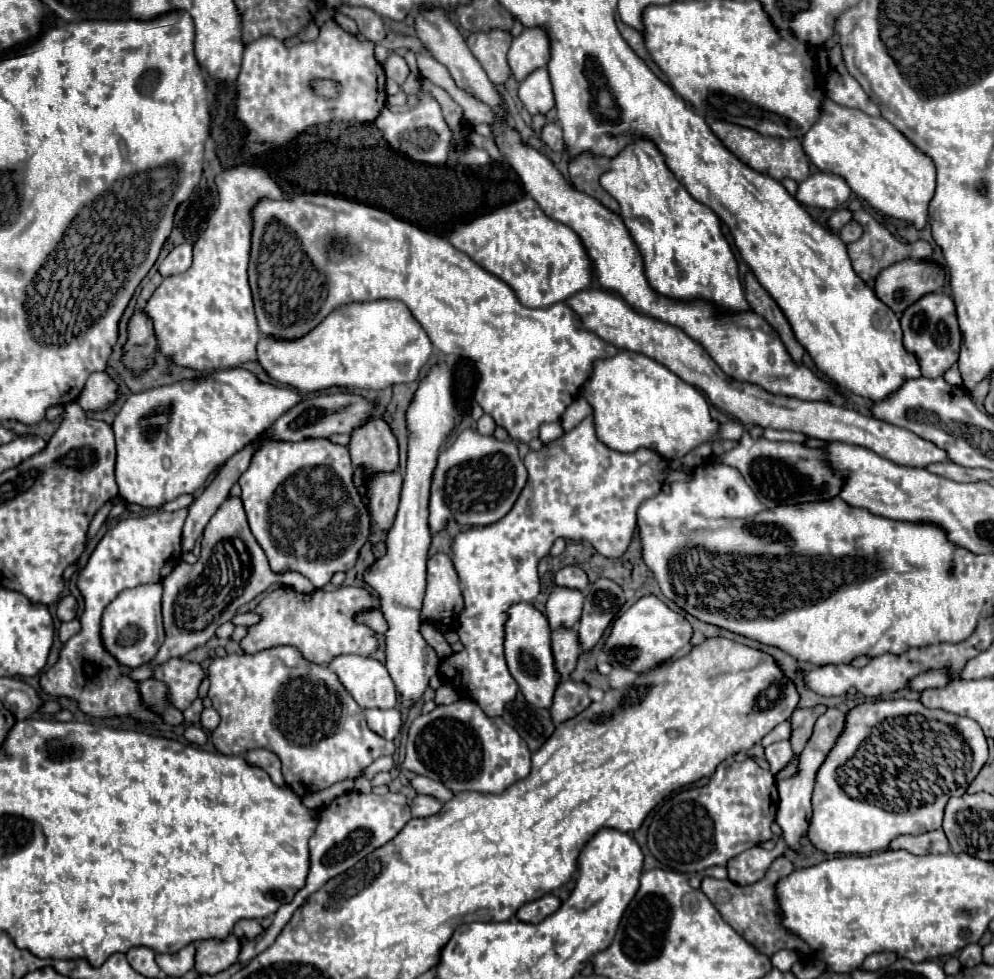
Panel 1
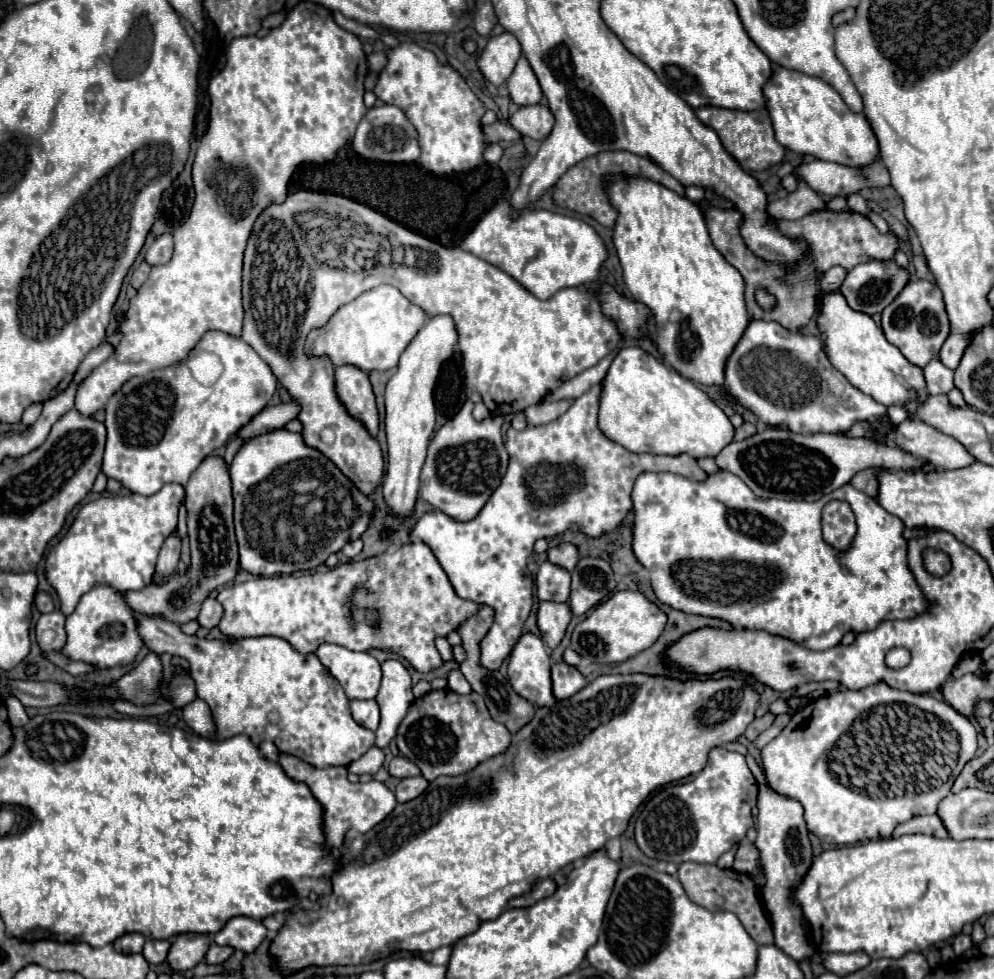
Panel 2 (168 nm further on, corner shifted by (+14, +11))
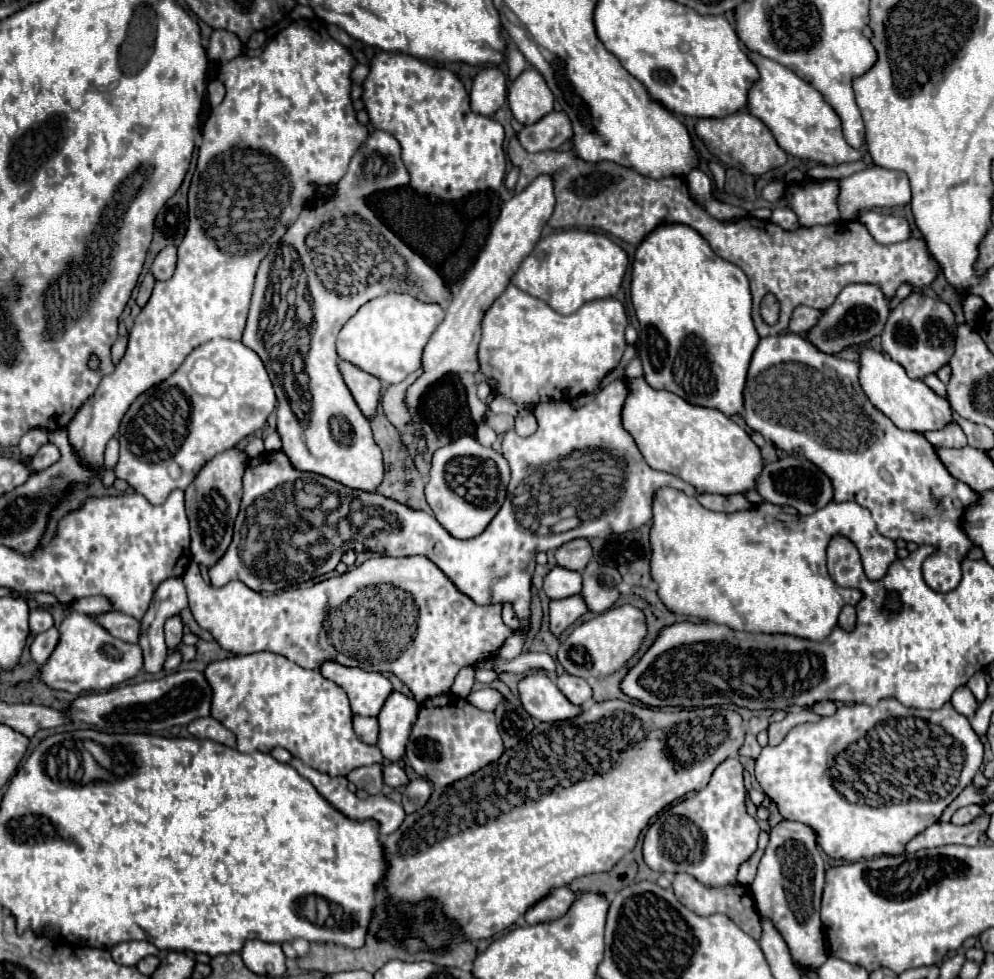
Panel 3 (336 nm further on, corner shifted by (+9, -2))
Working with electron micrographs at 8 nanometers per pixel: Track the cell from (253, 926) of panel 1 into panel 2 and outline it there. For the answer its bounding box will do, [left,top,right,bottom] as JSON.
[215,916,267,954]

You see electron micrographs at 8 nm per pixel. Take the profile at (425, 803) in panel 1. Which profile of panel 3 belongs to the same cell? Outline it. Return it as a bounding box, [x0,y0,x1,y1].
[402,779,432,813]

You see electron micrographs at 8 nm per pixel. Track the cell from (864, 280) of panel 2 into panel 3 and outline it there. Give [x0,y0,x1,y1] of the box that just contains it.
[808,283,890,353]

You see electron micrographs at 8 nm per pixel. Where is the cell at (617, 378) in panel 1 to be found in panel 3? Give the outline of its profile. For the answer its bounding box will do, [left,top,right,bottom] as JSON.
[622,377,762,493]

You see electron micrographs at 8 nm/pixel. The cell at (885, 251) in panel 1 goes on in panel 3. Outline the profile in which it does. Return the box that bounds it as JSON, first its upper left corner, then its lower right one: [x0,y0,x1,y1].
[790,307,822,335]

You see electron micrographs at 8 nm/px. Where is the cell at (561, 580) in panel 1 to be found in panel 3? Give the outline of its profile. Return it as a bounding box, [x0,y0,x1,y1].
[556,539,590,571]

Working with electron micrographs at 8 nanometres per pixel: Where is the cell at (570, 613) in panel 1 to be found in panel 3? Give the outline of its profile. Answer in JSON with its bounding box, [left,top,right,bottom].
[544,567,582,601]

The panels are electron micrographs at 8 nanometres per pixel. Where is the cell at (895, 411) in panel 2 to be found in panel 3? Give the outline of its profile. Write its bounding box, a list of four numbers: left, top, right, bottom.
[922,421,966,447]

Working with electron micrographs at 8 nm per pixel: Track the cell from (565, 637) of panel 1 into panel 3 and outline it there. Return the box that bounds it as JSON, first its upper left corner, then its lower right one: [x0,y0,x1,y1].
[550,595,586,637]

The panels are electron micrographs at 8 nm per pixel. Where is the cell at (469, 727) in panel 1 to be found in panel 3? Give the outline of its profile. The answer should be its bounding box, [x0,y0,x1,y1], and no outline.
[406,695,504,787]

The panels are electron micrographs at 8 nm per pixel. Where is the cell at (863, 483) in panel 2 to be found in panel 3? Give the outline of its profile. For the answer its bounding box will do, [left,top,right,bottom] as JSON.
[742,333,976,593]

